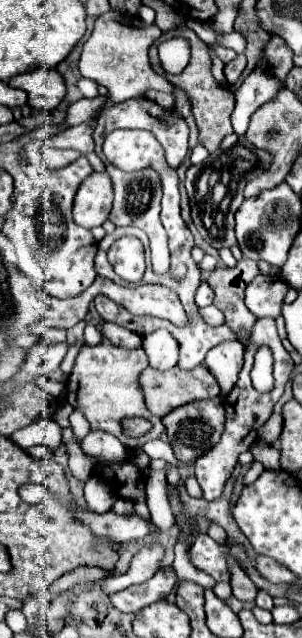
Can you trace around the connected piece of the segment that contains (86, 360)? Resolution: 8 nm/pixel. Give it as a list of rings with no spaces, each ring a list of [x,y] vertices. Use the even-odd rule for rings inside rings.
[[[106,337],[98,345],[82,345],[76,365],[66,381],[66,401],[74,409],[82,409],[84,417],[88,419],[92,429],[100,429],[112,433],[120,439],[126,449],[140,449],[146,441],[158,439],[164,431],[164,425],[158,417],[154,417],[144,405],[144,393],[140,389],[138,377],[148,367],[148,357],[142,347],[126,349],[110,343]],[[126,417],[144,417],[152,423],[152,429],[142,437],[130,437],[122,431],[122,419]]]

